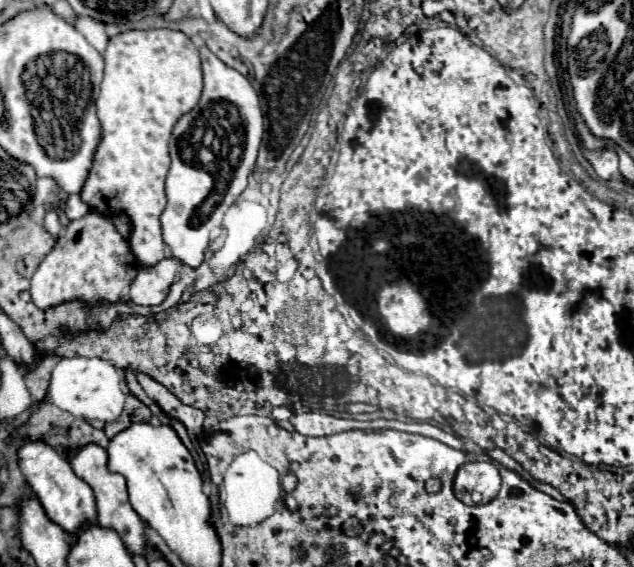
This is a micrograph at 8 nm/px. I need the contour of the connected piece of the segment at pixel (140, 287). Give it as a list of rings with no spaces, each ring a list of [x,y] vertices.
[[[164,258],[156,266],[140,266],[136,274],[136,282],[132,282],[130,286],[128,302],[140,306],[162,304],[174,282],[176,270],[178,270],[178,262],[172,262],[172,258]]]

